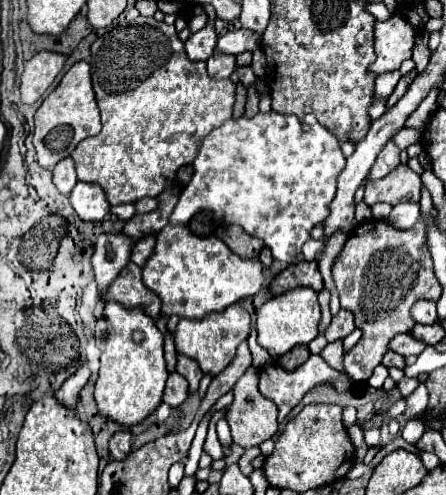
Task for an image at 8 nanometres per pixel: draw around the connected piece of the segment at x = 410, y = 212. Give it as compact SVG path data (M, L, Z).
M401 203L401 205L395 205L391 215L387 217L387 223L399 231L407 231L407 229L413 229L417 225L421 217L421 211L419 211L419 205L417 203Z

